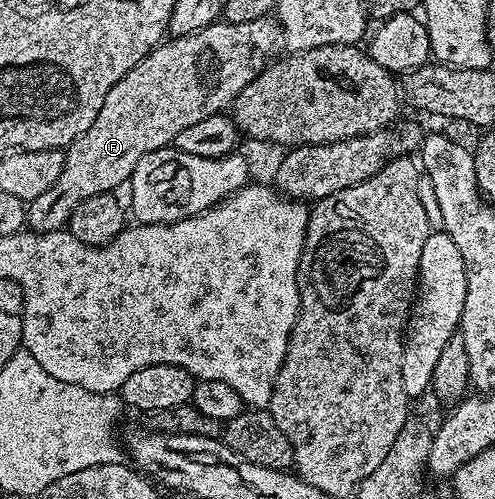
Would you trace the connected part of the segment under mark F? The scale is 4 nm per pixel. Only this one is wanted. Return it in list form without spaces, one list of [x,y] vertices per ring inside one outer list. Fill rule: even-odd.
[[[264,18],[249,20],[247,24],[217,22],[157,44],[124,75],[122,83],[106,94],[106,102],[102,102],[102,110],[98,110],[98,118],[94,118],[90,130],[68,145],[58,182],[38,194],[38,198],[27,201],[24,213],[27,231],[61,231],[78,202],[103,192],[111,193],[119,184],[127,185],[134,166],[147,152],[169,147],[186,126],[223,113],[256,77],[257,71],[265,67],[263,56],[272,44],[272,28],[267,22]],[[164,67],[195,80],[164,80]],[[124,108],[140,113],[127,116]]]

